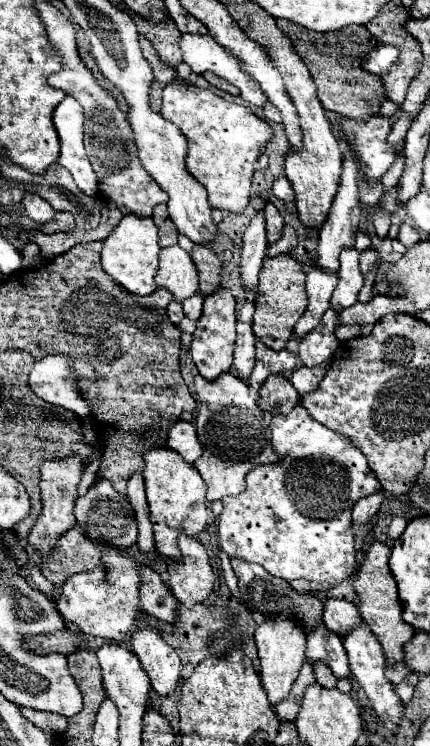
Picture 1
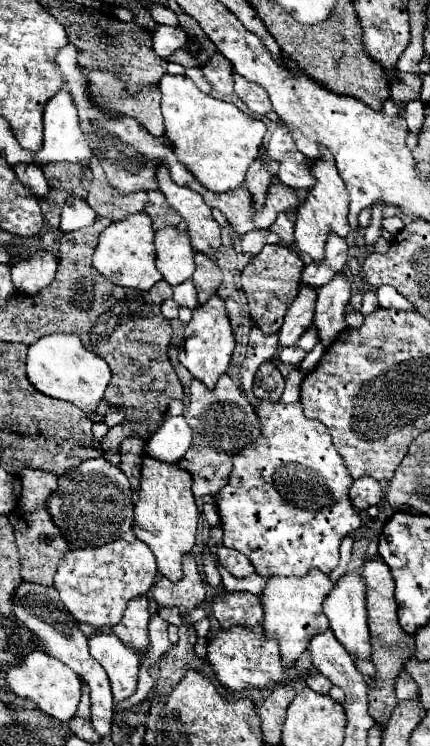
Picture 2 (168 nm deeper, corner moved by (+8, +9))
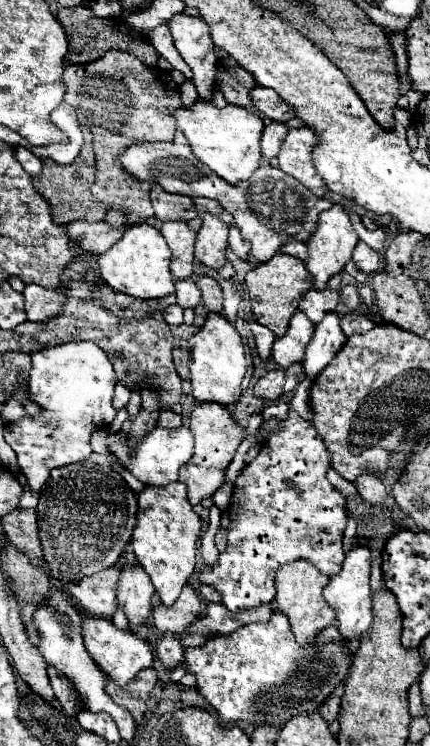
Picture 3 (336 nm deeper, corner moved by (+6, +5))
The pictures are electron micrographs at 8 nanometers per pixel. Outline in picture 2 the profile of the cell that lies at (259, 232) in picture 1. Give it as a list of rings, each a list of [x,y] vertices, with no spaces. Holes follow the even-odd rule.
[[[256,159],[250,169],[248,169],[248,175],[246,175],[246,187],[252,195],[252,203],[254,207],[262,207],[266,203],[266,193],[268,193],[268,187],[270,187],[270,173],[268,173],[268,167]]]

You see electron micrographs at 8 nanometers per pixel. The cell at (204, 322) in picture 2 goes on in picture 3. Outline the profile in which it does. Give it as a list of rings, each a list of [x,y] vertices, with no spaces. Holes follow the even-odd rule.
[[[210,313],[204,327],[190,337],[190,383],[192,395],[198,403],[220,403],[230,407],[238,403],[242,393],[242,379],[246,373],[246,357],[238,331],[222,315]]]

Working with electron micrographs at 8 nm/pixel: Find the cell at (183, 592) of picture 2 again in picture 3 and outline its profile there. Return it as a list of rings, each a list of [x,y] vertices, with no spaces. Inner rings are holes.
[[[186,585],[182,589],[178,601],[172,607],[158,605],[152,611],[152,617],[154,617],[154,625],[160,633],[170,631],[174,637],[184,637],[184,635],[188,635],[188,627],[198,617],[198,613],[200,613],[198,593]]]

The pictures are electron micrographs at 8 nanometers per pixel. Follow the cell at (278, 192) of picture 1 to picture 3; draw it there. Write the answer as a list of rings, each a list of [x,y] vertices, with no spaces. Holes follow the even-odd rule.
[[[308,127],[290,129],[282,147],[280,147],[278,163],[280,163],[280,169],[284,173],[298,179],[314,195],[324,197],[326,191],[328,191],[326,183],[318,175],[318,171],[316,171],[316,167],[310,159],[314,145],[318,145],[318,139],[316,139],[314,131],[310,131]]]

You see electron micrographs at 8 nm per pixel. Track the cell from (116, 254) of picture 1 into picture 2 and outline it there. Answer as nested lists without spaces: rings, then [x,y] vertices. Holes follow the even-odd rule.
[[[134,213],[128,219],[112,223],[102,231],[92,261],[94,261],[94,267],[104,277],[108,277],[114,285],[148,291],[154,283],[162,279],[162,275],[154,265],[154,259],[156,259],[156,251],[154,251],[152,221],[148,219],[146,213]]]

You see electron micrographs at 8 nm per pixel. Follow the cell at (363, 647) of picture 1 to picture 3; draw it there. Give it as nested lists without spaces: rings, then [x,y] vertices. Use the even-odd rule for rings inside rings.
[[[358,545],[352,551],[346,551],[344,565],[340,573],[330,577],[328,585],[324,587],[324,599],[328,601],[330,607],[334,607],[338,623],[340,623],[340,633],[344,639],[358,639],[372,627],[372,591],[370,591],[370,549],[368,545]]]

